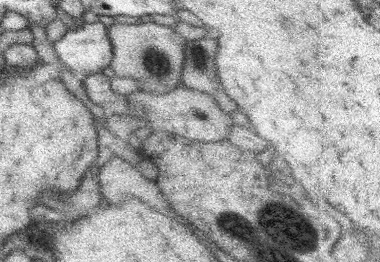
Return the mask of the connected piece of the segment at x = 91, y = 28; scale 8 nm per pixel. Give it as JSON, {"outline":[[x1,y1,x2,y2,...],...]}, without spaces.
{"outline":[[83,22,75,29,67,30,64,36,52,43,61,63,76,73,94,75,108,66,112,59,110,40,101,22]]}

